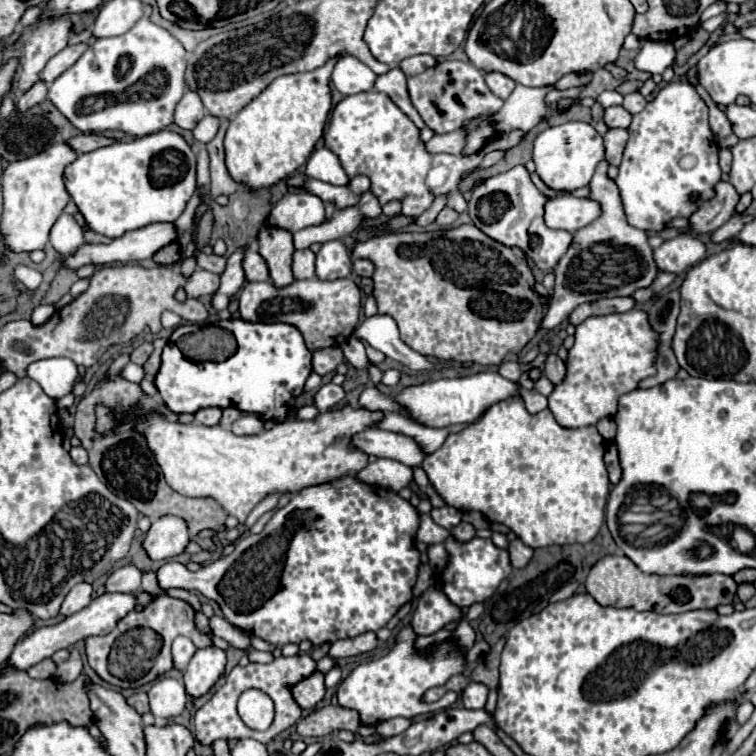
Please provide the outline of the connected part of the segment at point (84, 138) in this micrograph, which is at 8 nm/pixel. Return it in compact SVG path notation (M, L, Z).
M79 135L79 137L73 137L69 141L69 145L81 153L87 153L87 151L95 151L99 147L105 147L105 145L111 145L115 143L115 139L109 139L109 137L103 137L103 135Z

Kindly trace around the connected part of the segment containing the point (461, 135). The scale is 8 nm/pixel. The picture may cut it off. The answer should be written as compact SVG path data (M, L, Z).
M457 129L451 133L443 133L443 135L435 135L427 147L433 153L461 153L465 149L467 143L467 133L465 129Z

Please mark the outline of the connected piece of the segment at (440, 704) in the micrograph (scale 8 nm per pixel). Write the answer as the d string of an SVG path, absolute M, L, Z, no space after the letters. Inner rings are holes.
M409 625L403 627L399 633L397 645L385 657L381 657L377 661L369 661L365 665L359 665L357 669L351 671L351 675L347 679L343 679L339 683L339 687L337 687L339 705L345 709L357 711L363 725L377 725L377 723L393 719L393 717L417 717L417 715L447 709L455 703L457 693L453 693L453 691L447 691L435 703L421 703L421 695L431 687L445 685L449 681L449 677L463 671L465 657L461 655L457 643L451 639L427 657L427 655L419 655L415 651L415 647L413 647L415 637L417 635L413 633L413 629Z

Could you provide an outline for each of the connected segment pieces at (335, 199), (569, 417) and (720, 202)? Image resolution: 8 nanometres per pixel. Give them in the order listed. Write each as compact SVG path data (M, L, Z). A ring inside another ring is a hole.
M307 179L303 183L303 187L321 197L323 201L329 201L335 205L335 209L347 209L347 207L355 207L359 205L359 197L345 185L345 187L335 187L335 185L329 185L329 183L323 183L323 181L317 181L317 179Z
M633 307L625 313L609 313L609 315L597 315L587 317L583 323L577 325L575 331L575 343L567 351L567 373L561 383L553 385L553 393L547 397L549 409L557 423L567 429L587 427L595 425L597 421L605 417L613 417L617 413L619 397L625 393L631 393L637 389L637 383L649 375L655 373L655 359L657 359L657 347L659 347L659 333L651 327L649 315L643 309Z
M721 181L715 191L715 197L709 203L703 203L699 211L691 215L691 227L697 235L717 231L735 213L735 205L739 201L739 193L735 191L735 187L727 181Z

